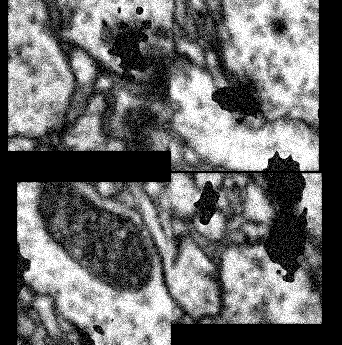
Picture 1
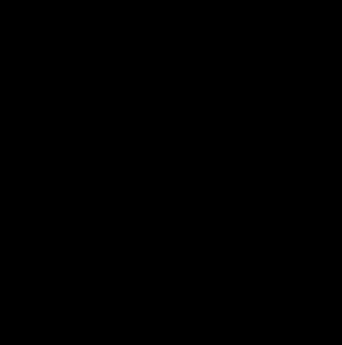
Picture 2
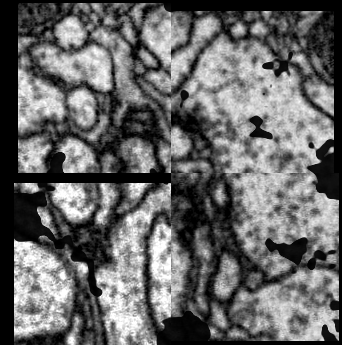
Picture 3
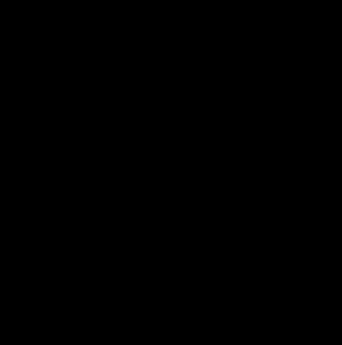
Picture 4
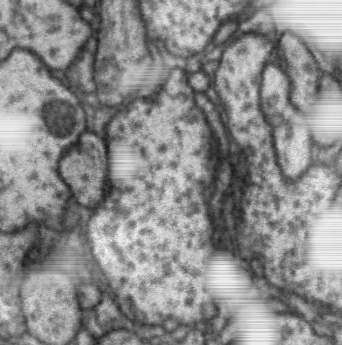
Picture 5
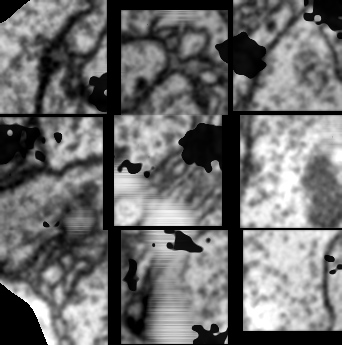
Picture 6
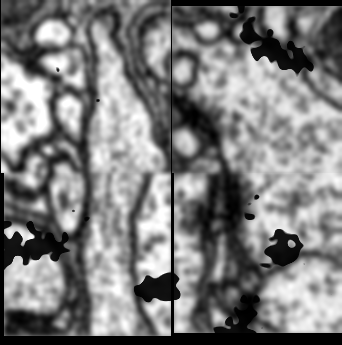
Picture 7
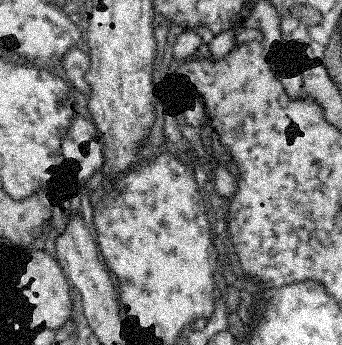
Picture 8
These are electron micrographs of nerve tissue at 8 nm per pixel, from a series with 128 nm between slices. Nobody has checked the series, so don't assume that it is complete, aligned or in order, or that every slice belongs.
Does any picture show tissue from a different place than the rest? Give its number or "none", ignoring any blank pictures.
none

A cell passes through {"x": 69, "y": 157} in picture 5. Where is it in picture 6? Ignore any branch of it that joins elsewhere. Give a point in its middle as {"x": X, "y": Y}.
{"x": 191, "y": 45}

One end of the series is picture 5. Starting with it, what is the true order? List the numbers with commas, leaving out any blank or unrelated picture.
5, 8, 7, 3, 6, 1

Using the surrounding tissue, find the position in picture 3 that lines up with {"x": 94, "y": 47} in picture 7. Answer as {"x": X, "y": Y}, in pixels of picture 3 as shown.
{"x": 111, "y": 49}

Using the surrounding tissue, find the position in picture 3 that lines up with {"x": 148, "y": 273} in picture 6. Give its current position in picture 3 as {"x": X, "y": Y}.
{"x": 238, "y": 247}

